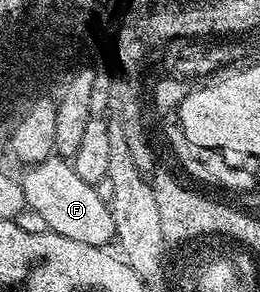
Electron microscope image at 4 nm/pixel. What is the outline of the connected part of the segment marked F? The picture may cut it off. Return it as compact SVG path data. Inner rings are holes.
M50 156L43 161L30 165L19 181L26 197L26 207L34 209L43 216L59 236L71 236L79 244L91 244L102 248L108 247L115 238L113 214L109 204L99 200L94 183L79 180L72 165L60 156Z

